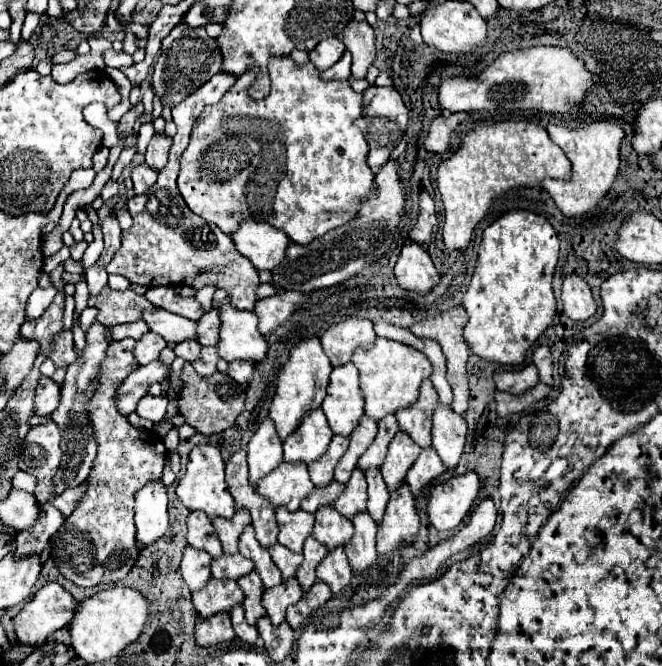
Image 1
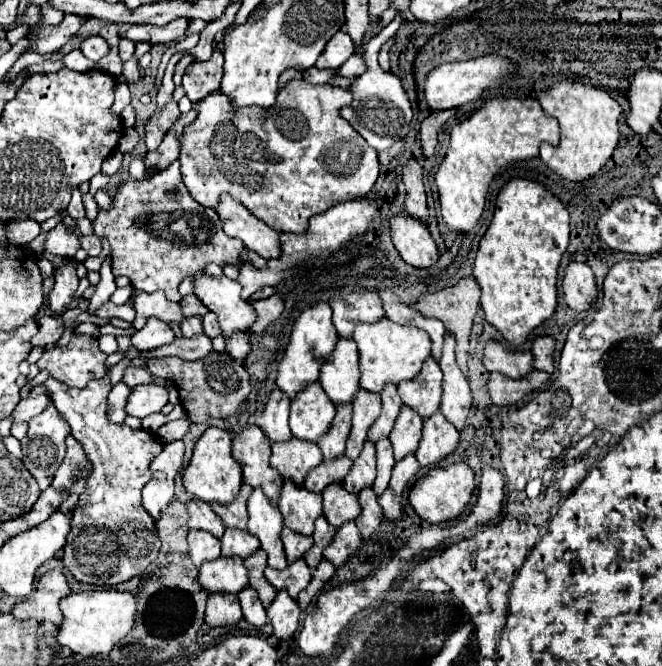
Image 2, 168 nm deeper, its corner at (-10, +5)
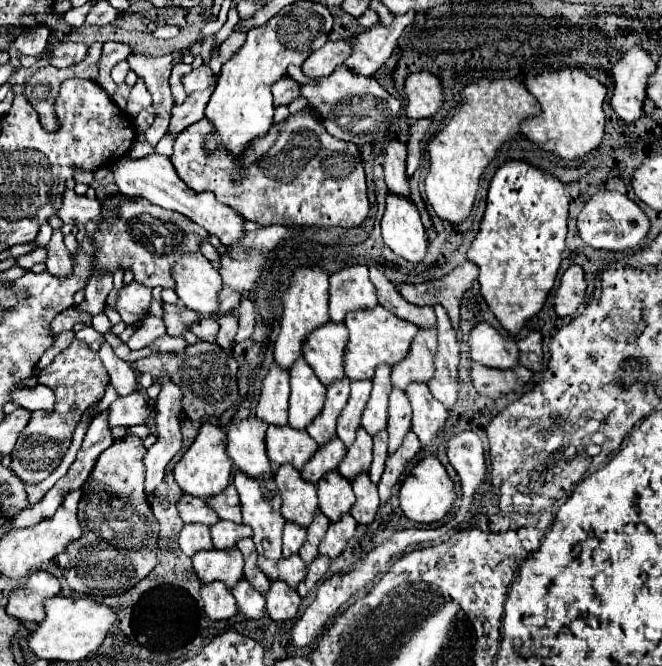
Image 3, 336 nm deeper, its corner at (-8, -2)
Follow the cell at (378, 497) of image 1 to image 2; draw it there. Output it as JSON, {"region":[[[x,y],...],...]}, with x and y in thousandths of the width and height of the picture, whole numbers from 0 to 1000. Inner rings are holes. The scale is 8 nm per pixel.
{"region":[[[585,656],[569,662],[569,716],[563,725],[563,737],[569,743],[576,743],[591,719],[591,701],[597,698],[594,689],[594,674],[591,674],[591,662]]]}

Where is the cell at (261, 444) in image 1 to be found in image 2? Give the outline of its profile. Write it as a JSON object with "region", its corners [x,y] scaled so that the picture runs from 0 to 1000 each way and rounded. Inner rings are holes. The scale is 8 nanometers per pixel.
{"region":[[[415,581],[406,590],[406,602],[400,605],[397,620],[388,626],[388,638],[403,647],[409,662],[434,662],[440,656],[437,647],[437,599],[434,593]]]}

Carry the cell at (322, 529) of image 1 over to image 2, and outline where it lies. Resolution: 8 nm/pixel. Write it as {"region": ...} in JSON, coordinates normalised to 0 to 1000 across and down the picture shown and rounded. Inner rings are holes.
{"region":[[[500,725],[497,731],[488,734],[485,743],[488,743],[488,773],[506,794],[524,782],[539,779],[545,767],[539,743],[521,737],[518,725]]]}

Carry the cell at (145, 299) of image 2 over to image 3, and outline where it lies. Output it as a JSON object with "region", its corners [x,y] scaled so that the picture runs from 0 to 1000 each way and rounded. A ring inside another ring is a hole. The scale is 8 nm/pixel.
{"region":[[[210,423],[186,429],[174,462],[192,489],[213,486],[228,462],[228,432],[213,429]]]}

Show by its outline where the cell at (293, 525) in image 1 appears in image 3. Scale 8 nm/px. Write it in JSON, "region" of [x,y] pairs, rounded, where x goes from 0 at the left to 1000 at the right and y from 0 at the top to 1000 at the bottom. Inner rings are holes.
{"region":[[[437,697],[415,709],[415,724],[424,736],[427,778],[455,793],[467,793],[479,769],[479,733],[470,724],[461,724]]]}

